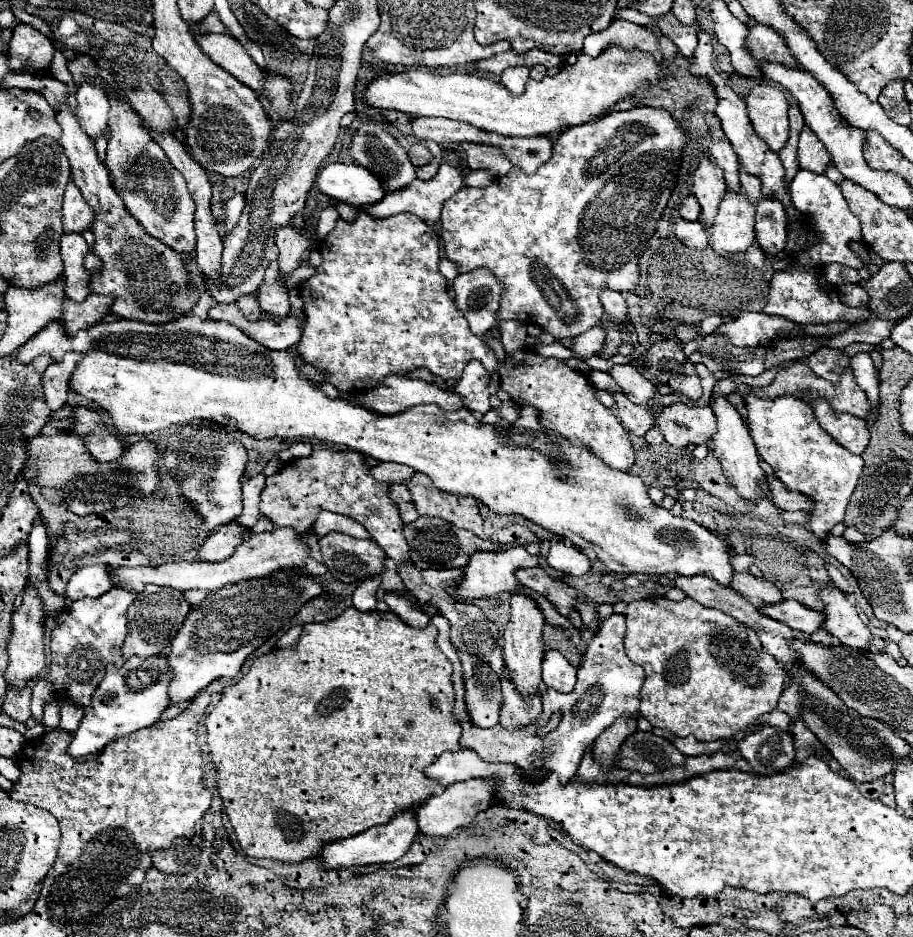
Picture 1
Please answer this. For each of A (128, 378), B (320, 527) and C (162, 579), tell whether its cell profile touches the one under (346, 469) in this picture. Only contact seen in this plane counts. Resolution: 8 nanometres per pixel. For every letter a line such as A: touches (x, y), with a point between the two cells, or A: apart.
A: touches (357, 451)
B: touches (343, 515)
C: touches (289, 528)

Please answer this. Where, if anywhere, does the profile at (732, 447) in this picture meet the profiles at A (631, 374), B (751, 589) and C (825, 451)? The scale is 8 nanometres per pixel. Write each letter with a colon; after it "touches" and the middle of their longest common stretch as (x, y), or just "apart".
A: apart
B: apart
C: touches (754, 444)

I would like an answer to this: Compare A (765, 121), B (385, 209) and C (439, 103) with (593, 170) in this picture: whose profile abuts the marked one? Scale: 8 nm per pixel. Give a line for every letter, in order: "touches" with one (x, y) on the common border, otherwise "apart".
A: apart
B: touches (446, 199)
C: touches (588, 122)

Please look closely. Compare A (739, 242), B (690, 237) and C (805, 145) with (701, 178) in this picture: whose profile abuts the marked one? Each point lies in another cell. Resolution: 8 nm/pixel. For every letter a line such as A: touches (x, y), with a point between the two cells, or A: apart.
A: touches (717, 208)
B: touches (704, 224)
C: apart

